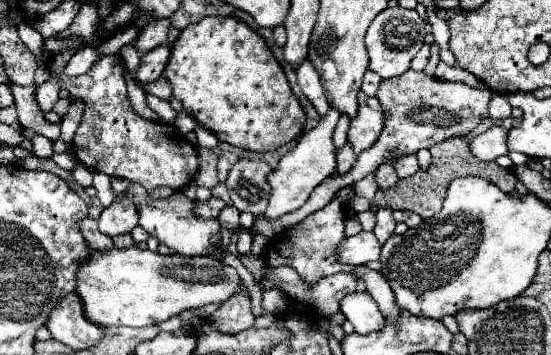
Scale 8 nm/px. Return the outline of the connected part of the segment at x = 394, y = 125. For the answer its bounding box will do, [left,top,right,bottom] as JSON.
[251,69,491,239]

